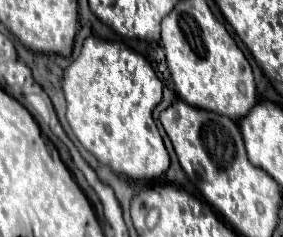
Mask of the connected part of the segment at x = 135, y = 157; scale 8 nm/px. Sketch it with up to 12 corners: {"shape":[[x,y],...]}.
{"shape":[[84,40],[64,70],[82,146],[132,180],[168,152],[162,82],[124,42]]}

